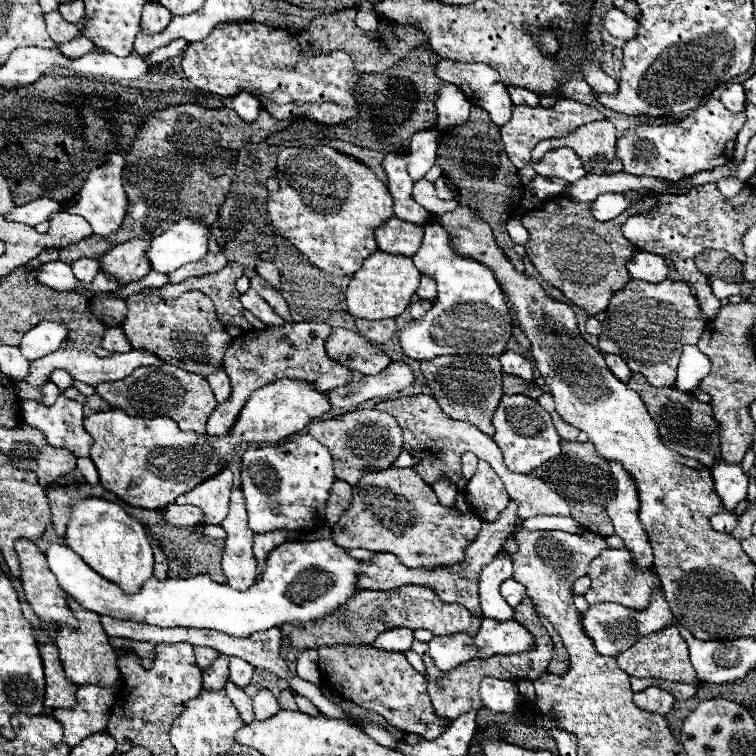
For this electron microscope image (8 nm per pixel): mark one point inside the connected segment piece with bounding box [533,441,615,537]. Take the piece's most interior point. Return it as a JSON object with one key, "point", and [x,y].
{"point":[581,476]}

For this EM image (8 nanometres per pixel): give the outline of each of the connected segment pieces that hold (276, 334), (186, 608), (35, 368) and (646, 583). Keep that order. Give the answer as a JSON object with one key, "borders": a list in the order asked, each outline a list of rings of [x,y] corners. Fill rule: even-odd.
{"borders":[[[[285,323],[281,327],[267,327],[261,331],[251,329],[235,337],[223,357],[223,369],[231,379],[233,391],[229,401],[219,403],[211,413],[207,421],[209,437],[227,437],[237,423],[241,407],[247,403],[249,395],[281,377],[309,379],[317,385],[317,389],[323,389],[327,393],[335,387],[351,383],[353,371],[325,353],[325,341],[331,333],[333,327],[329,327],[327,323]]],[[[333,539],[285,541],[267,555],[263,577],[247,591],[235,591],[229,585],[219,585],[209,575],[165,581],[157,581],[153,577],[141,587],[141,593],[129,597],[121,593],[117,585],[105,581],[99,573],[93,573],[93,569],[89,569],[89,565],[65,543],[51,543],[43,553],[61,589],[89,611],[143,621],[157,627],[215,629],[233,637],[249,637],[257,631],[267,631],[285,623],[317,623],[333,615],[333,611],[345,605],[359,589],[357,571],[361,567],[361,561],[351,557],[347,549],[339,547]]],[[[67,347],[67,349],[57,349],[41,359],[35,359],[29,367],[29,375],[25,377],[25,383],[29,383],[31,387],[43,387],[49,379],[49,375],[55,371],[55,369],[65,369],[73,379],[77,381],[83,381],[87,385],[97,385],[97,383],[103,383],[103,381],[117,381],[117,379],[123,379],[127,375],[131,375],[131,371],[135,371],[137,367],[143,367],[143,365],[163,365],[163,361],[149,353],[149,351],[143,351],[143,349],[131,349],[127,353],[113,353],[109,357],[97,357],[95,353],[91,351],[79,351],[79,349],[73,349],[73,347]]],[[[605,549],[601,551],[599,557],[595,557],[589,565],[589,577],[591,577],[591,587],[585,593],[587,603],[597,605],[597,603],[607,603],[615,601],[627,607],[643,609],[649,603],[651,591],[661,585],[655,573],[641,573],[631,565],[631,555],[625,549]]]]}

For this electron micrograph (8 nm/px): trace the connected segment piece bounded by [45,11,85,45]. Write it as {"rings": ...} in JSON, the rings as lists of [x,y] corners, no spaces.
{"rings":[[[57,11],[57,13],[49,13],[45,19],[47,19],[47,31],[49,31],[51,39],[57,45],[69,43],[71,39],[75,39],[75,37],[79,37],[83,33],[85,17],[81,21],[77,21],[77,23],[71,23],[71,21],[65,21],[63,15]]]}

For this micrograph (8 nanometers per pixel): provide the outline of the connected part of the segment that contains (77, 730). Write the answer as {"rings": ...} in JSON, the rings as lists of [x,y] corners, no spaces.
{"rings":[[[85,685],[77,689],[77,705],[71,709],[53,709],[53,717],[63,725],[63,741],[69,747],[79,745],[85,737],[105,731],[109,709],[113,705],[113,689]]]}

